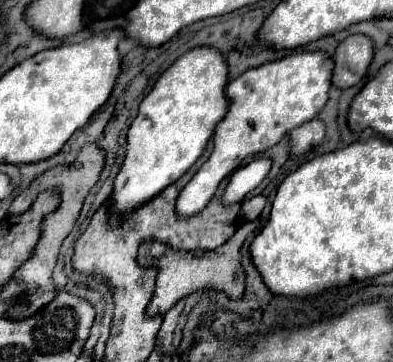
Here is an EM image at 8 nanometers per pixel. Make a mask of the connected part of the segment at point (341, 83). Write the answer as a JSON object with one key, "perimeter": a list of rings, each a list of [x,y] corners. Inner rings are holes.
{"perimeter":[[[350,35],[346,37],[332,57],[334,69],[332,69],[332,87],[348,89],[356,83],[360,83],[368,71],[368,65],[372,61],[372,41],[366,35]]]}

